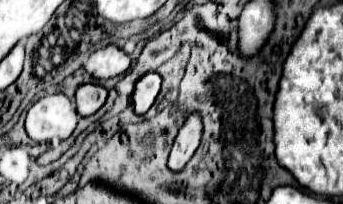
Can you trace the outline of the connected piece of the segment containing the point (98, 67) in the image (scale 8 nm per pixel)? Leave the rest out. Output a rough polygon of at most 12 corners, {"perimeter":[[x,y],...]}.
{"perimeter":[[117,44],[97,48],[85,70],[97,80],[123,74],[131,56]]}

